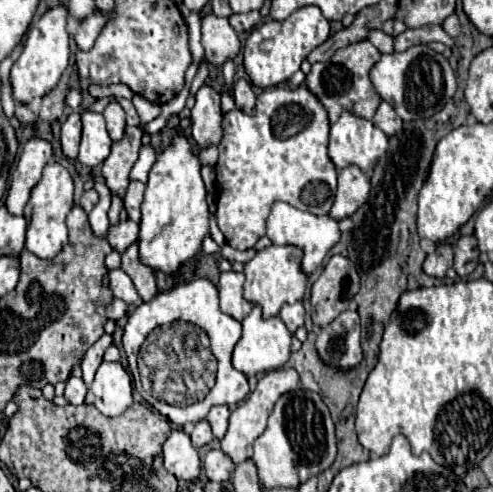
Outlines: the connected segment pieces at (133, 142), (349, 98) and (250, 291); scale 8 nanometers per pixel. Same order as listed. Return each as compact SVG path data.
M127 126L125 136L113 144L109 158L103 162L103 176L113 194L123 196L129 184L129 172L137 162L141 148L141 128Z
M361 40L355 44L349 44L345 48L339 48L331 60L327 62L319 62L311 66L311 72L307 74L307 88L321 100L321 104L325 106L325 110L329 112L329 120L331 124L339 118L339 114L343 110L349 110L361 118L371 120L381 96L379 92L373 88L371 80L369 80L369 70L373 68L373 64L381 58L381 52L369 42L369 40Z
M267 246L265 250L257 252L247 264L245 264L245 292L243 298L251 304L259 304L263 308L263 318L277 316L283 304L293 304L303 298L307 276L301 268L303 250L297 246Z

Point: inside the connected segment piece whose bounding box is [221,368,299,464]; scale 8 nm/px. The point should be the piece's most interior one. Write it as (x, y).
(248, 420)

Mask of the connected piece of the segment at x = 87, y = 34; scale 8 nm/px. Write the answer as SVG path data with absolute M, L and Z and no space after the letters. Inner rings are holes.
M109 12L109 14L91 14L89 18L85 18L85 20L81 22L79 32L75 34L75 42L77 42L79 50L89 50L89 48L91 48L91 44L94 44L95 38L97 38L99 32L101 32L101 28L105 26L105 22L107 22L111 16L113 16L113 12Z

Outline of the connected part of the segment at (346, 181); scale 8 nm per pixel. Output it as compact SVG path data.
M351 164L351 166L339 170L339 186L337 186L337 194L335 194L335 204L329 214L335 220L351 216L361 204L365 204L369 190L371 190L369 178L359 166Z

